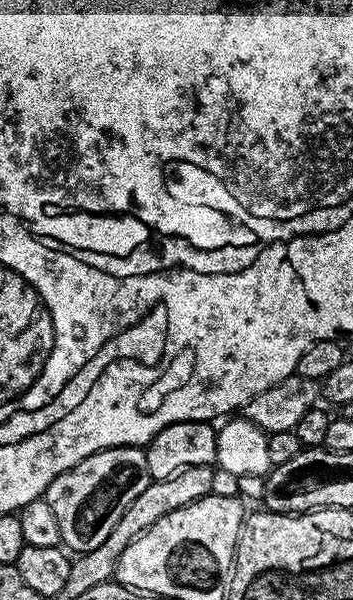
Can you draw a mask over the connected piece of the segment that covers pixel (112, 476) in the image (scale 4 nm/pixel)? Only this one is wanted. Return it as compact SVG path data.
M109 447L84 457L84 461L60 473L52 485L48 485L44 498L52 505L52 513L60 524L61 546L81 553L104 545L116 521L124 517L124 509L128 509L151 482L142 447Z

